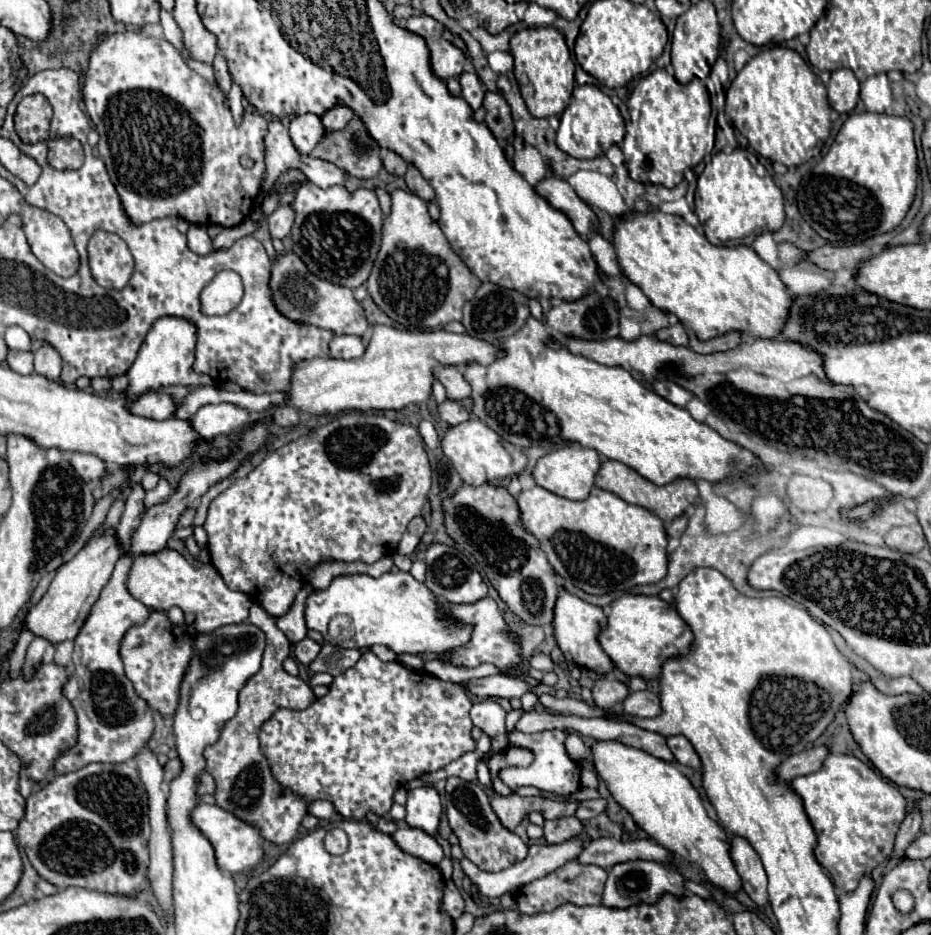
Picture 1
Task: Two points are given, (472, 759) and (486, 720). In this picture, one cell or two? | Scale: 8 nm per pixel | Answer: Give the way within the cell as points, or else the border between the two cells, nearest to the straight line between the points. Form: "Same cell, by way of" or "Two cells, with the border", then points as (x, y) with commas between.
Two cells, with the border (482, 761), (484, 757), (488, 754), (489, 750), (491, 749), (492, 741), (490, 737), (484, 735)

